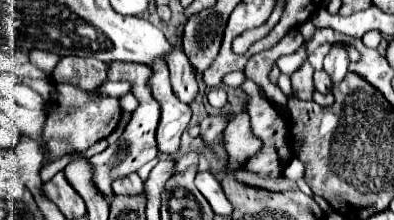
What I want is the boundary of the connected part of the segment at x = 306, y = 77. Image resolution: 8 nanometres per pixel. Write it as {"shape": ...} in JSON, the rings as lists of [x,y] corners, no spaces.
{"shape":[[[305,63],[299,71],[295,71],[291,75],[291,83],[293,83],[293,97],[301,99],[301,101],[309,101],[313,97],[313,67],[309,63]]]}

